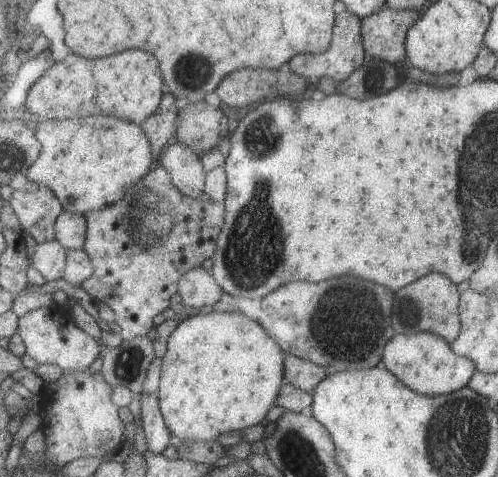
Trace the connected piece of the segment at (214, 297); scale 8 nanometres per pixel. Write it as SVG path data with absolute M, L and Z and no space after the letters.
M192 268L182 274L179 281L178 293L182 297L184 307L197 311L201 306L213 306L220 301L223 289L204 268Z

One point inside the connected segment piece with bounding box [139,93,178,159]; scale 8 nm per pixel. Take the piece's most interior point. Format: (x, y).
(161, 127)

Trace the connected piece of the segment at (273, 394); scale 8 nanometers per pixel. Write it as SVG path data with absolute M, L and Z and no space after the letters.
M194 312L174 328L167 344L157 396L162 417L175 439L218 441L218 436L226 432L249 431L267 418L285 381L284 358L281 347L270 338L260 320L250 320L240 312Z

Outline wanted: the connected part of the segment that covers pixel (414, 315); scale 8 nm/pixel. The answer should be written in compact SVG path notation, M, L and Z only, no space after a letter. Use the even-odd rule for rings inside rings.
M428 274L400 288L394 298L392 310L392 325L395 333L415 334L419 331L432 332L442 336L448 343L452 343L461 332L460 316L458 315L461 294L458 286L448 280L448 276L442 274Z

